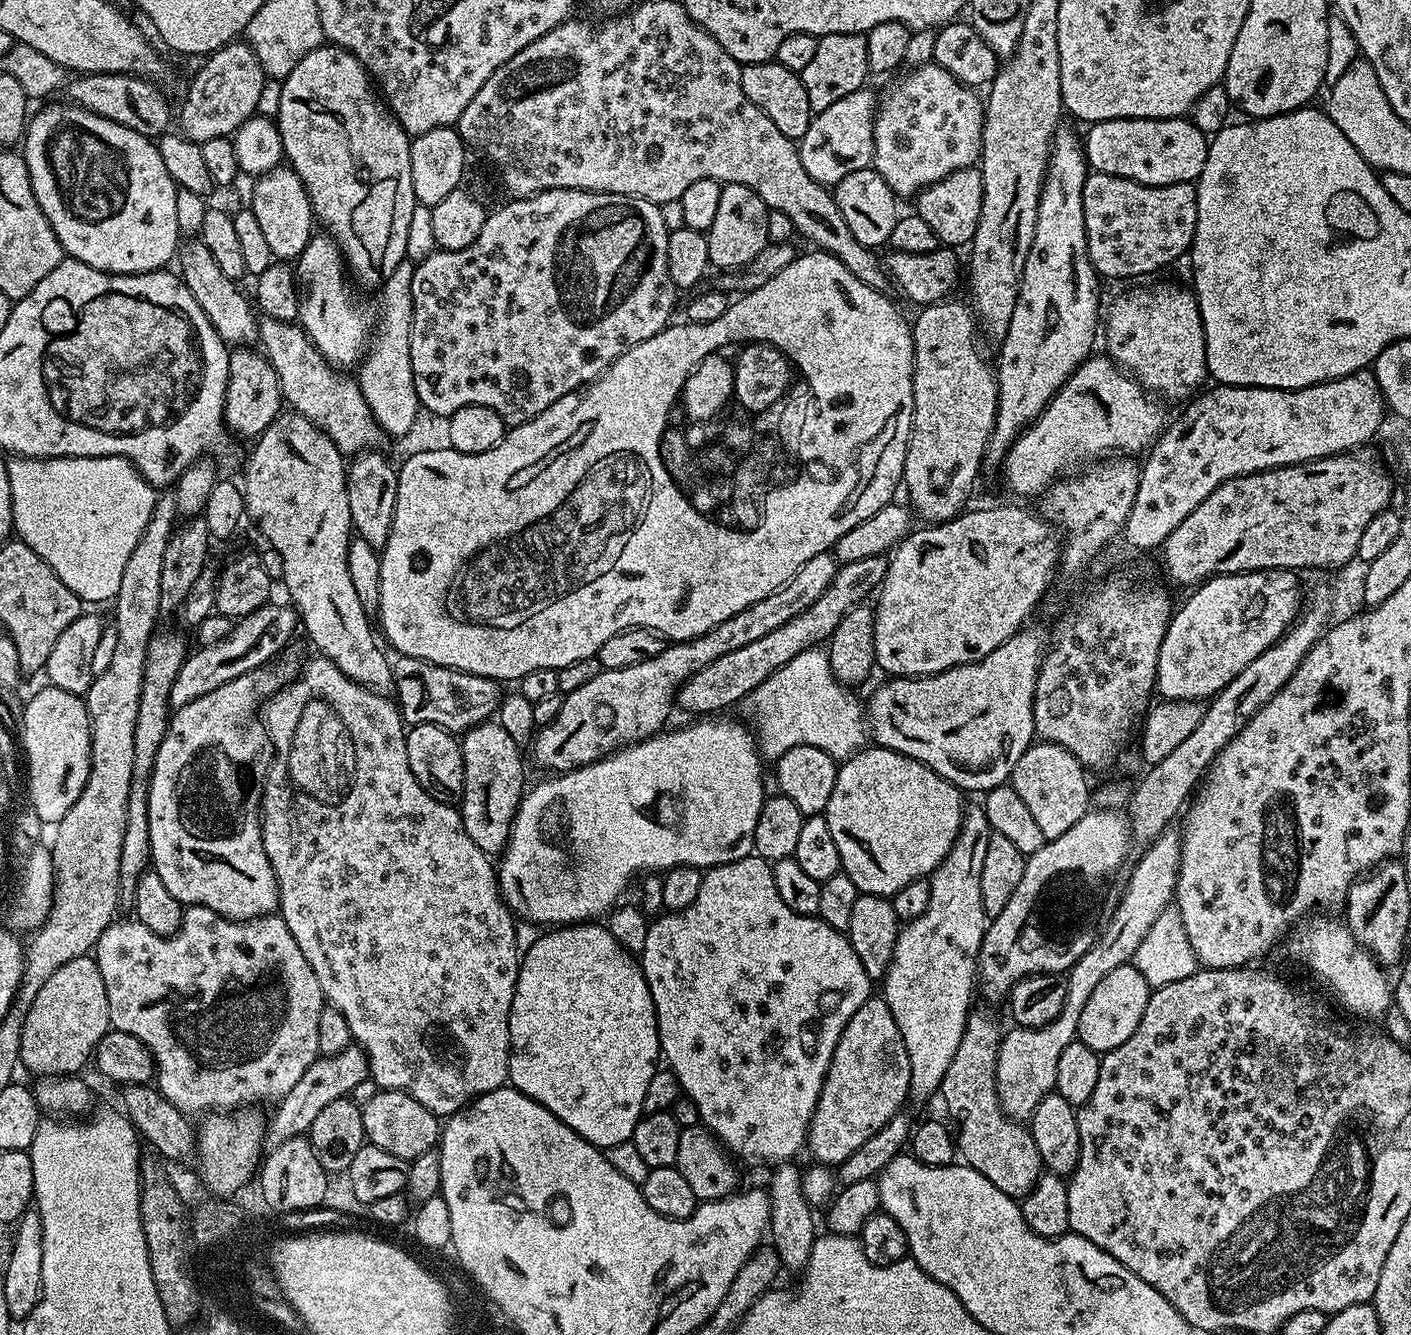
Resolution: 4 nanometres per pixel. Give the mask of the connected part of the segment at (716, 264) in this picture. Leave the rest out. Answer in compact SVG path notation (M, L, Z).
M726 184L722 190L722 199L718 202L718 211L714 214L714 226L707 230L710 246L710 265L716 270L739 270L744 268L770 243L766 234L766 222L770 209L750 190L750 186Z

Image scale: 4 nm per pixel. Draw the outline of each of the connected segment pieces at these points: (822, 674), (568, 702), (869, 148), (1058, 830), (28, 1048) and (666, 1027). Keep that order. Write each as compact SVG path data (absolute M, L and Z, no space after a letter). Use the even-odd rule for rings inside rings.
M815 647L802 650L802 654L770 674L766 682L762 682L744 696L738 708L750 719L756 720L754 732L758 737L758 751L765 761L779 760L782 754L786 754L786 750L794 750L794 746L818 746L818 750L830 754L833 760L843 762L866 744L866 708L856 695L855 691L836 681L836 675L830 670L827 651Z
M831 551L814 554L814 558L803 564L798 574L794 574L794 578L790 578L790 582L786 582L784 587L762 598L762 602L754 602L754 606L746 606L746 610L734 614L734 618L726 618L726 622L714 626L714 630L693 640L669 643L662 650L662 654L658 654L658 658L650 658L650 662L638 662L638 666L626 666L622 670L609 668L601 670L594 678L590 678L590 682L586 682L586 686L578 686L578 690L567 693L561 699L558 714L535 733L530 749L532 748L532 756L536 759L537 766L549 768L547 771L552 774L573 772L575 768L598 762L602 757L615 752L617 748L627 748L629 744L636 744L640 740L648 740L655 736L667 725L664 723L667 722L668 715L674 712L676 691L691 676L698 674L702 666L710 666L714 658L722 658L722 654L730 654L730 650L738 650L742 646L750 646L750 642L758 642L758 638L770 634L770 630L778 630L778 626L786 626L790 618L814 606L814 602L822 598L822 594L836 577L837 567L837 561Z
M865 86L854 90L854 94L838 98L834 106L826 106L826 110L813 115L798 147L802 166L806 166L806 174L810 174L814 182L835 186L842 178L846 178L846 174L854 174L854 170L862 170L873 163L878 96L870 88Z
M1034 742L1026 750L1026 754L1018 758L1018 766L1014 766L1012 771L1010 787L1018 794L1018 798L1022 798L1022 802L1026 802L1031 816L1042 829L1045 840L1053 840L1058 838L1058 834L1066 834L1066 830L1070 830L1070 826L1074 826L1078 818L1082 818L1090 811L1090 788L1088 792L1088 780L1084 775L1086 769L1078 762L1078 758L1074 758L1065 748L1057 744Z
M95 955L79 956L66 962L66 966L58 966L46 986L38 990L22 1030L20 1064L28 1067L36 1078L76 1076L79 1068L93 1059L98 1042L109 1031L106 982L102 982Z
M753 854L735 860L733 864L717 864L715 868L707 869L698 890L698 898L694 898L690 906L686 906L681 912L665 911L649 923L646 946L638 953L638 959L654 998L663 1063L678 1078L681 1093L692 1099L694 1106L698 1108L700 1124L741 1165L744 1163L752 1168L771 1170L777 1164L795 1161L795 1156L799 1154L800 1148L802 1152L808 1139L808 1127L818 1106L818 1098L822 1094L838 1038L842 1038L842 1030L846 1030L850 1018L854 1018L854 1014L873 995L874 982L868 977L866 970L862 970L862 962L858 962L858 954L854 954L854 946L848 941L847 935L834 930L834 926L820 919L819 915L803 916L790 910L790 906L782 902L778 886L774 886L772 864Z

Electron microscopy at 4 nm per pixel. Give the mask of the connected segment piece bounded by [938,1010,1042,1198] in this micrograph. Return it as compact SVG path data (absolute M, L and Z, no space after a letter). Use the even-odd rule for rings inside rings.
M979 1010L969 1012L962 1042L958 1042L954 1062L950 1062L946 1078L942 1078L938 1096L944 1099L949 1114L956 1116L954 1139L963 1163L978 1170L982 1178L990 1178L990 1182L994 1182L1002 1194L1023 1198L1038 1182L1042 1165L1031 1131L1021 1121L1012 1120L1000 1109L996 1089L996 1059L1001 1035L1002 1027L990 1013Z

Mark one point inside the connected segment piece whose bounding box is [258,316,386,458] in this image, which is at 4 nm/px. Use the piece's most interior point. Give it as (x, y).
(308, 385)

